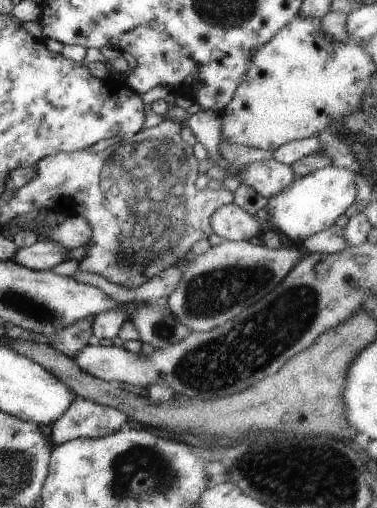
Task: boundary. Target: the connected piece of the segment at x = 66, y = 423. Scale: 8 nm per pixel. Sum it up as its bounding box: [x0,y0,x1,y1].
[50,397,129,448]

